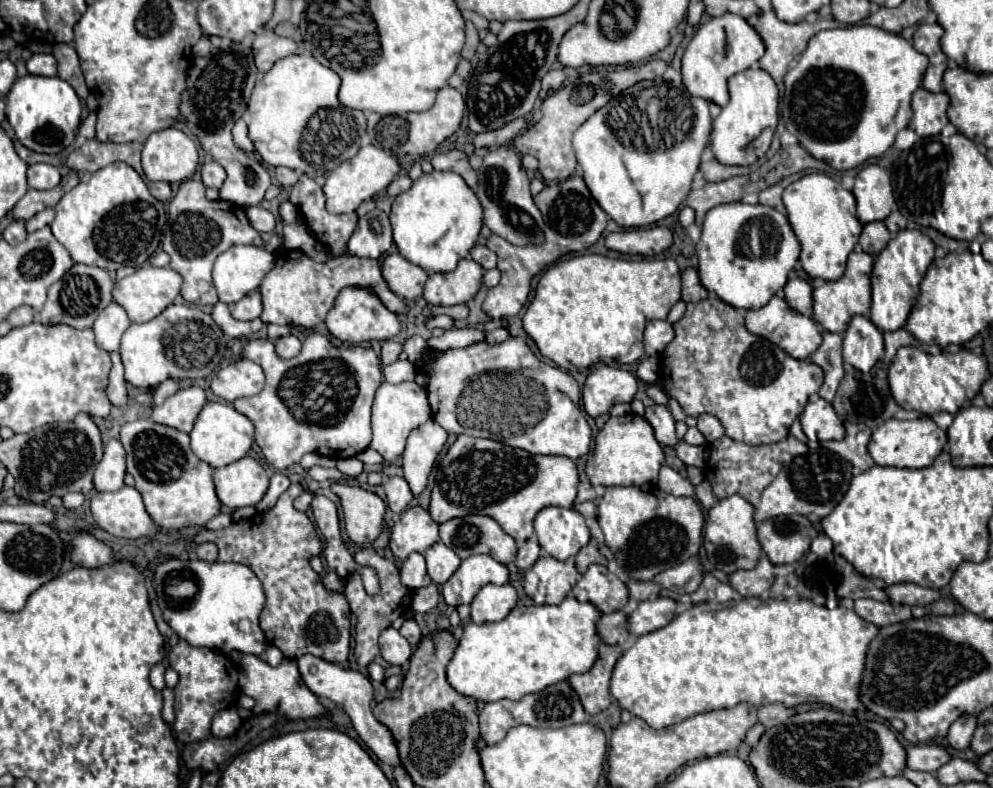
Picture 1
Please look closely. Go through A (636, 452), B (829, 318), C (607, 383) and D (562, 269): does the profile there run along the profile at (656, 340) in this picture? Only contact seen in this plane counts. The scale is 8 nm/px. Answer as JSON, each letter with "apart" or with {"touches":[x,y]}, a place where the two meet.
{"A":"apart","B":"apart","C":"apart","D":{"touches":[643,333]}}

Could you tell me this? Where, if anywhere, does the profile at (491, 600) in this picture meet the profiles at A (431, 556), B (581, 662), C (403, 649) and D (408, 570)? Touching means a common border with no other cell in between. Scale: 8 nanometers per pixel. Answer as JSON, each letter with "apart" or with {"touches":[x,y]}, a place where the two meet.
{"A":"apart","B":{"touches":[494,621]},"C":"apart","D":"apart"}

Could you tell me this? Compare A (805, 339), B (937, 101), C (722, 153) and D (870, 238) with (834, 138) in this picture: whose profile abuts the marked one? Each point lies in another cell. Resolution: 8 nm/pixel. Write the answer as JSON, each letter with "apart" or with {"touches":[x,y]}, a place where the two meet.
{"A":"apart","B":{"touches":[910,106]},"C":{"touches":[778,107]},"D":"apart"}

